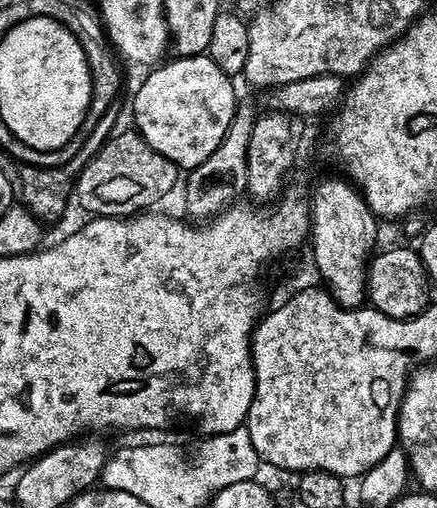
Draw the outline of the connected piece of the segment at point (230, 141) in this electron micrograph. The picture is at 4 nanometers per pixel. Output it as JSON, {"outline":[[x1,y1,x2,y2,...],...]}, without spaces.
{"outline":[[237,101,234,120,230,120,230,128,226,128,226,136,222,136,222,144,202,160,194,169,187,171,188,183,184,186,184,206,188,209,187,217,192,220,211,220,239,198,248,189,246,176,246,152,250,148,250,132,254,132,254,124,258,117,250,103]]}

